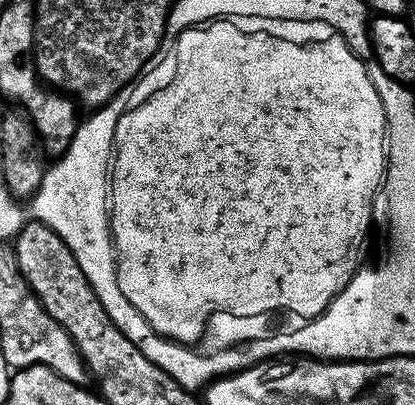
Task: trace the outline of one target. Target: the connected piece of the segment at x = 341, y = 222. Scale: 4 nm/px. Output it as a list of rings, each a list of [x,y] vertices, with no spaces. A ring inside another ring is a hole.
[[[219,17],[205,25],[190,27],[187,31],[177,32],[178,44],[174,47],[174,80],[167,87],[159,89],[155,95],[150,95],[143,101],[141,107],[131,106],[120,117],[116,137],[114,138],[114,158],[112,160],[112,174],[110,177],[110,197],[108,206],[110,209],[110,234],[114,241],[116,262],[118,265],[118,284],[123,291],[124,297],[136,305],[136,309],[145,317],[148,323],[154,323],[160,331],[166,331],[166,335],[178,335],[178,339],[195,339],[202,331],[202,323],[206,311],[212,313],[210,307],[215,305],[230,310],[230,313],[238,316],[274,315],[278,307],[286,311],[295,311],[299,320],[314,321],[325,316],[326,306],[336,301],[348,289],[348,281],[353,277],[360,266],[362,253],[371,246],[372,239],[366,234],[371,234],[374,222],[374,199],[381,196],[394,186],[394,159],[388,150],[386,137],[386,117],[384,101],[380,101],[380,93],[376,93],[376,79],[366,72],[362,59],[357,50],[347,46],[342,37],[334,39],[322,39],[319,43],[293,43],[290,39],[281,39],[278,35],[253,35],[250,31],[241,31],[234,23],[229,23],[229,18]]]

